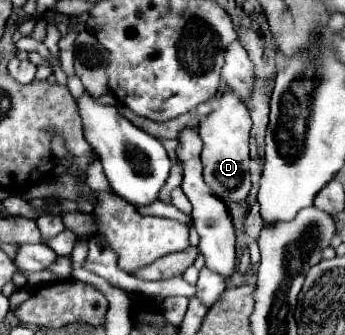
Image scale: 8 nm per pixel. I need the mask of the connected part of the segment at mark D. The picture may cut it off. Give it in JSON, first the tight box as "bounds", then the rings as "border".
{"bounds":[199,94,251,202],"border":[[[223,94],[217,108],[201,120],[199,134],[203,140],[203,178],[215,196],[223,202],[241,202],[251,190],[249,178],[249,130],[251,118],[247,106],[235,94]]]}

